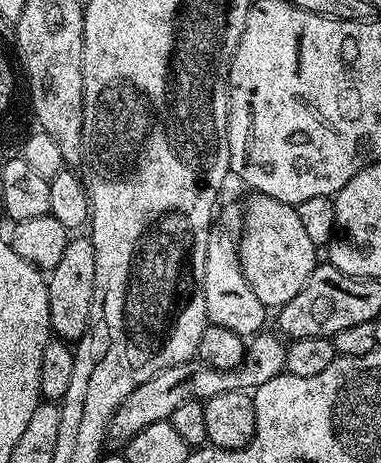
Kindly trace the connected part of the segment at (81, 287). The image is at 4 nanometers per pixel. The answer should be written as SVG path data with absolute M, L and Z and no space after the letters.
M74 236L67 241L64 256L60 256L60 264L48 271L44 288L48 292L48 316L55 339L74 344L84 336L88 328L88 316L92 312L95 268L94 245L90 243L89 237Z

